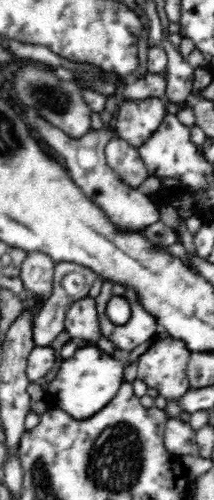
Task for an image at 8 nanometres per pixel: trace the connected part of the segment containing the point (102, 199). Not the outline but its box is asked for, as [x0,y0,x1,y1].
[34,115,160,231]

